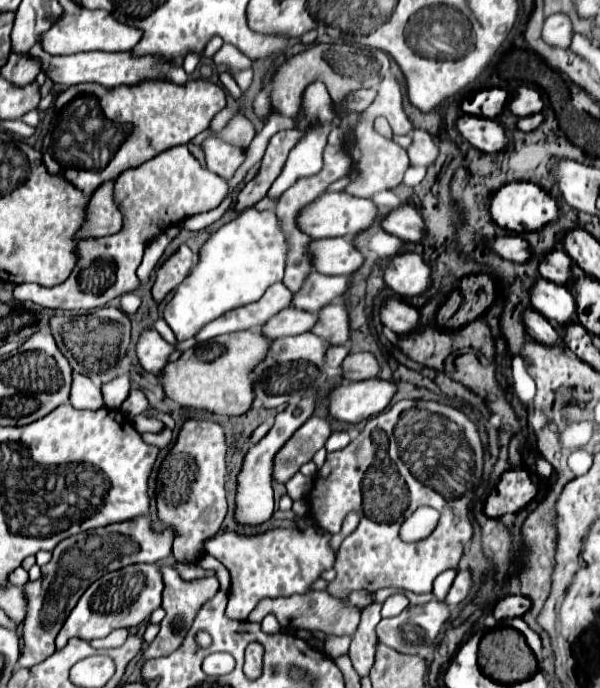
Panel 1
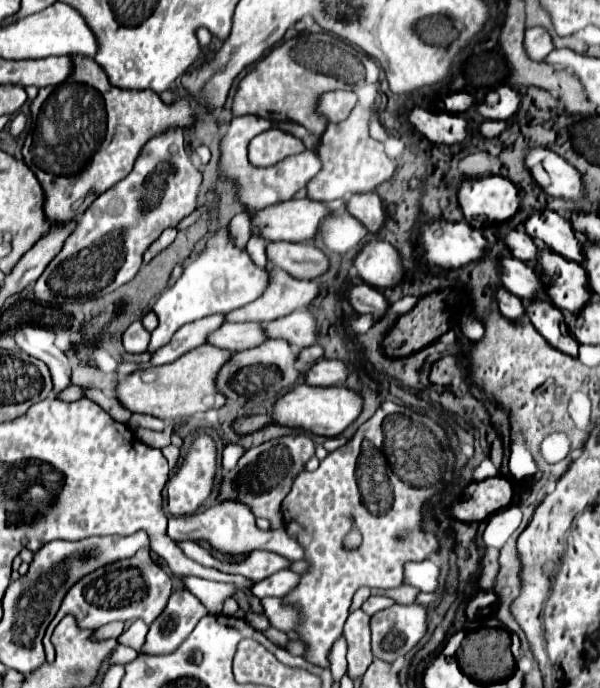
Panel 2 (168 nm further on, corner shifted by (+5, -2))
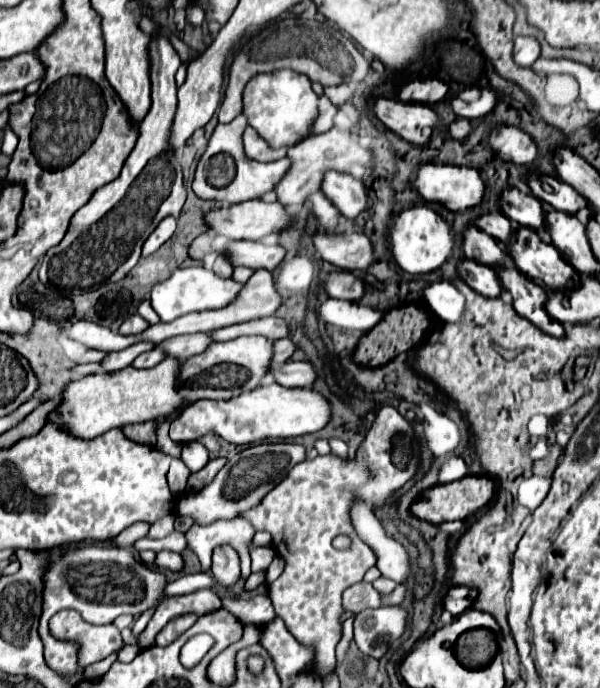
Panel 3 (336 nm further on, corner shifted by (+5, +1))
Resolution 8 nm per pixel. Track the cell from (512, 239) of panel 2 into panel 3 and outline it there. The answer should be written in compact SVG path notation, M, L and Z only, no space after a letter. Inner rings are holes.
M487 213L475 219L475 227L479 227L481 231L485 231L487 235L495 237L501 243L509 243L513 229L509 225L509 219L503 213Z

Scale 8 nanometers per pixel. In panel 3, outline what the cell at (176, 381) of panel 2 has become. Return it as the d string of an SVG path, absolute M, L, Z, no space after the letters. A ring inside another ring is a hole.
M163 359L153 369L125 367L115 373L93 373L77 381L69 381L61 391L61 403L55 407L59 429L67 429L69 435L79 439L95 439L109 429L121 429L127 423L145 423L149 419L171 415L183 399L177 393L177 359Z

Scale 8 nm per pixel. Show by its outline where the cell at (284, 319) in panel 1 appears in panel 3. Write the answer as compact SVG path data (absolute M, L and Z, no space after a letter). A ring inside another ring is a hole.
M193 333L193 335L179 335L173 339L165 339L161 341L161 351L167 353L167 357L175 357L175 359L189 359L201 351L205 351L207 345L211 345L213 341L209 339L207 333Z

